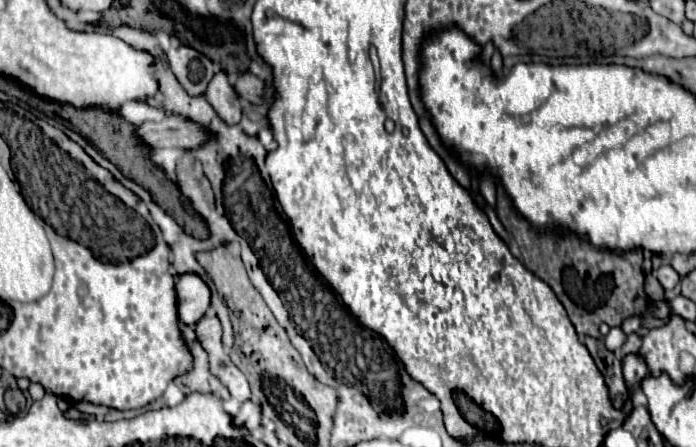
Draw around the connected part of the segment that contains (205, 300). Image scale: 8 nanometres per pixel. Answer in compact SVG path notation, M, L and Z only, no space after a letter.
M179 274L177 276L177 300L179 300L179 316L183 324L197 324L209 304L211 304L211 290L205 280L197 274Z

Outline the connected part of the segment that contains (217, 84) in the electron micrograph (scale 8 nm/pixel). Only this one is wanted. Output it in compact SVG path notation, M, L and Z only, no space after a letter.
M219 70L213 76L213 80L207 86L205 96L227 124L237 124L241 120L241 98L237 96L233 84L229 82L223 70Z

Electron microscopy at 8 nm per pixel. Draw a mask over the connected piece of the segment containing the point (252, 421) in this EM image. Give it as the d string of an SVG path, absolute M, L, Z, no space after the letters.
M251 400L245 402L245 404L241 406L241 412L235 416L237 424L247 426L249 430L255 430L255 428L259 426L259 418L261 418L261 406L255 404L255 402L251 402Z

